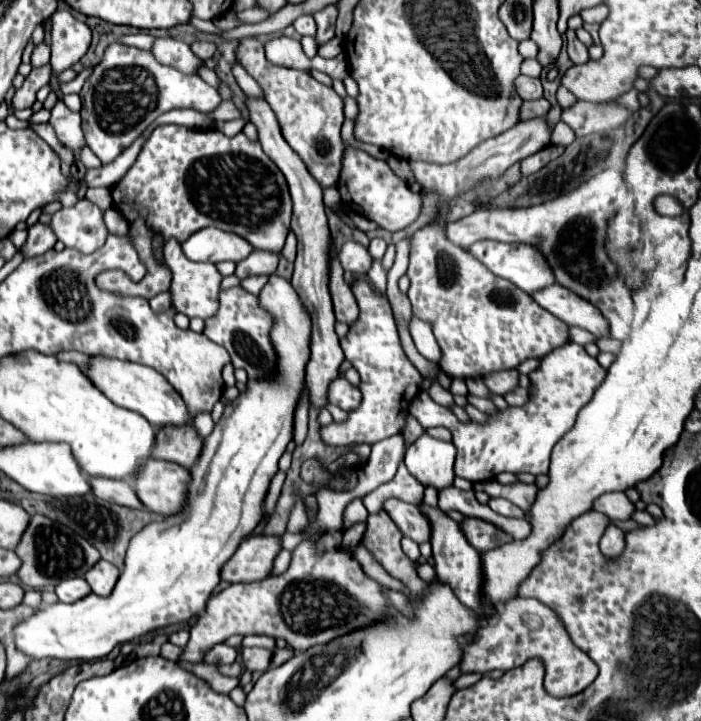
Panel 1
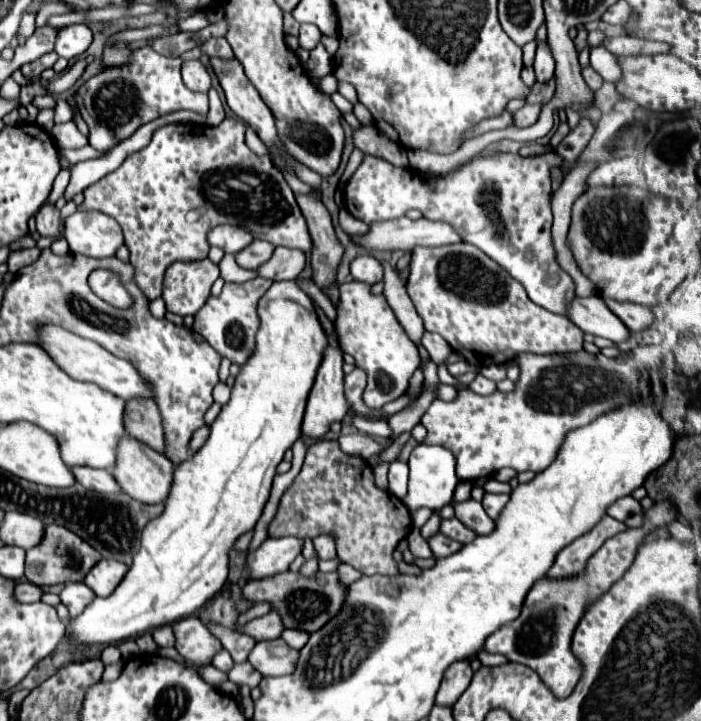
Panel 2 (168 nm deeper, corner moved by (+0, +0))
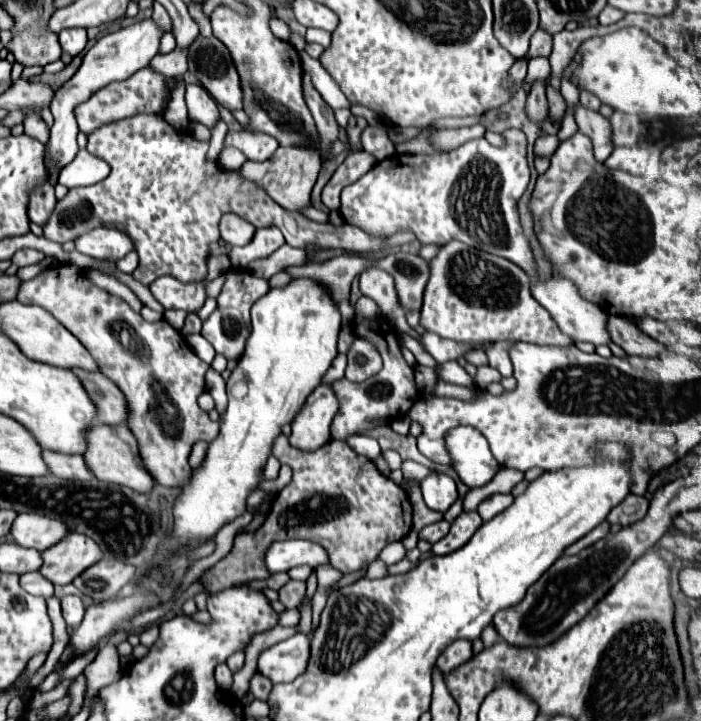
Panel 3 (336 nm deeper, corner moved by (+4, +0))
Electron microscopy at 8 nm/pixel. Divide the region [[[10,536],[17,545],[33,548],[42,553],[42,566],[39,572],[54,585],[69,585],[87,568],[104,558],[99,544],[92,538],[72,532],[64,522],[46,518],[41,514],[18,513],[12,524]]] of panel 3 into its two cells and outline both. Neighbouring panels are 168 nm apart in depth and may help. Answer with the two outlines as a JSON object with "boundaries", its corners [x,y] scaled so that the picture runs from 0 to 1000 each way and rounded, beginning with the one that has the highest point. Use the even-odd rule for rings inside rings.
{"boundaries":[[[[26,712],[14,736],[14,743],[24,756],[47,760],[58,767],[98,741],[100,734],[91,724],[50,712]]],[[[100,736],[87,752],[63,763],[58,773],[57,796],[77,811],[93,813],[146,777],[148,770],[131,746]]]]}

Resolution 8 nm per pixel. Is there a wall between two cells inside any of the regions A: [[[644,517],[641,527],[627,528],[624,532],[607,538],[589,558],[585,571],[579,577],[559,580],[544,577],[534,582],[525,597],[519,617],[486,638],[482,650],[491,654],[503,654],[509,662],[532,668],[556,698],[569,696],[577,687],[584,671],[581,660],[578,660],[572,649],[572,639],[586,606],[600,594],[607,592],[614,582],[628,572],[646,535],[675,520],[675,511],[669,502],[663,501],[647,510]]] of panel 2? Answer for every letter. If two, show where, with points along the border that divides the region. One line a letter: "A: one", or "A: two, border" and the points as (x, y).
A: one

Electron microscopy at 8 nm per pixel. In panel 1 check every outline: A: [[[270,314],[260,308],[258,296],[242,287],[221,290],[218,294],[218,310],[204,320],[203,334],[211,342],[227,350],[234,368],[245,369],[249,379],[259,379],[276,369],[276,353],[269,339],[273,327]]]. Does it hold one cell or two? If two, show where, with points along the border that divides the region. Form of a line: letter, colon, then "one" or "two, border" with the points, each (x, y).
A: one

